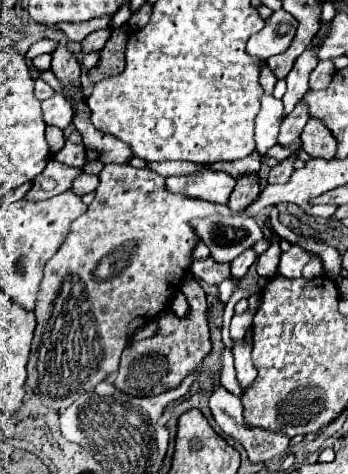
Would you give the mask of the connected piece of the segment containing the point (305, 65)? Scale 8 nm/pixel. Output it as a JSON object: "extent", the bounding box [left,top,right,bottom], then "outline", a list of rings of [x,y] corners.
{"extent":[282,23,330,115],"outline":[[[322,23],[322,27],[318,29],[318,33],[316,33],[314,39],[312,39],[312,45],[296,59],[292,71],[290,71],[288,77],[286,77],[288,91],[286,91],[286,95],[282,97],[282,101],[284,101],[284,115],[288,115],[288,113],[294,109],[294,105],[296,105],[296,103],[304,97],[304,93],[308,91],[308,75],[310,75],[310,71],[318,65],[318,61],[316,61],[316,45],[320,45],[320,41],[324,39],[324,33],[328,33],[328,25],[330,25],[330,23]]]}

